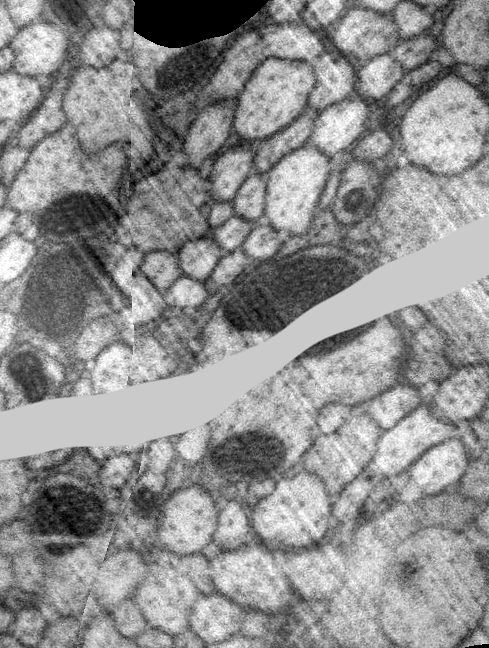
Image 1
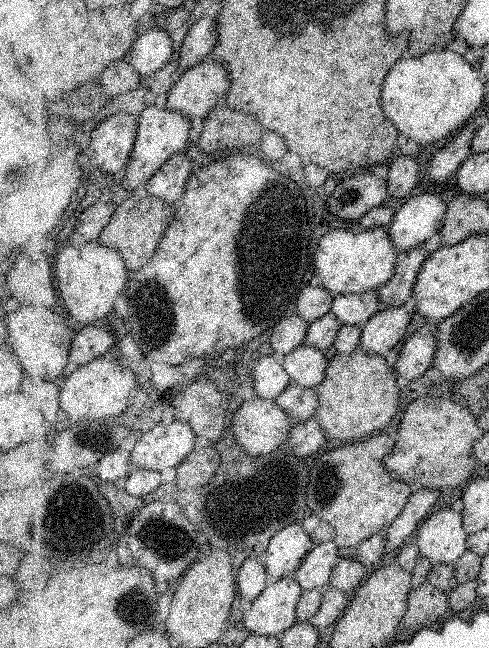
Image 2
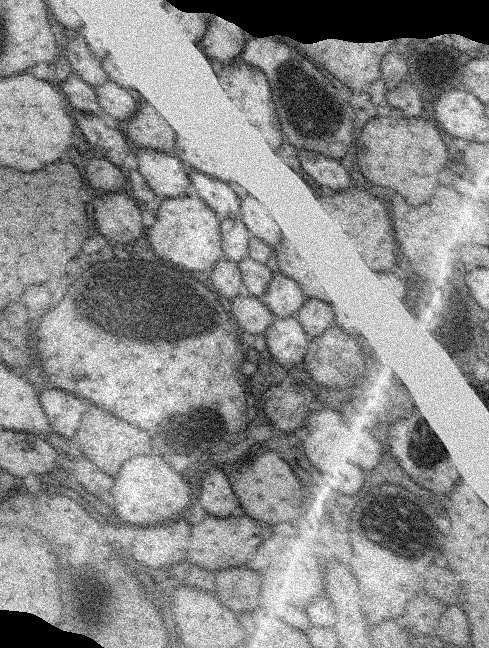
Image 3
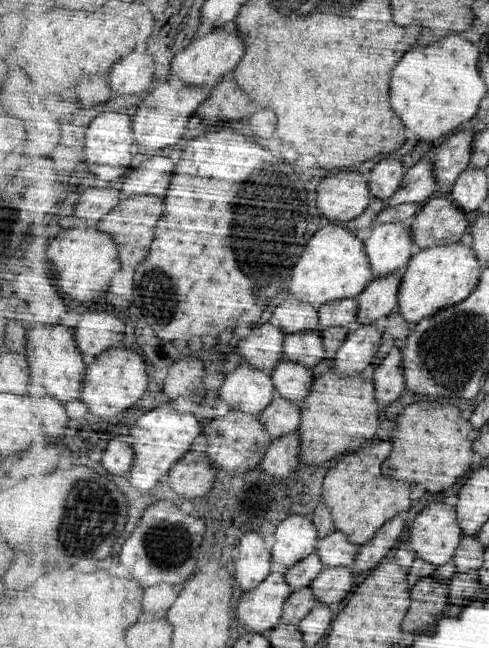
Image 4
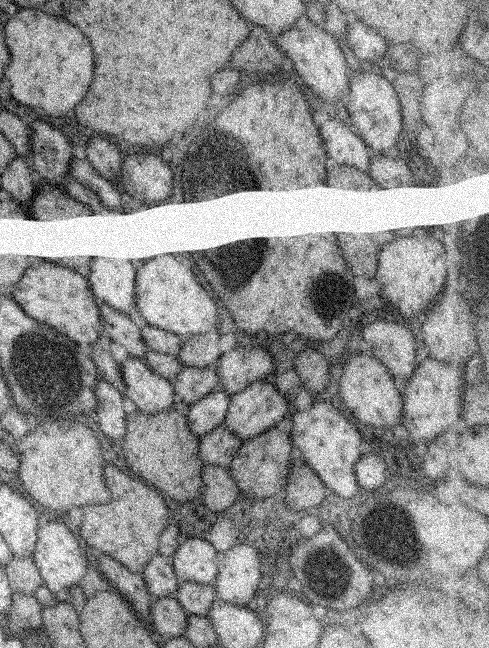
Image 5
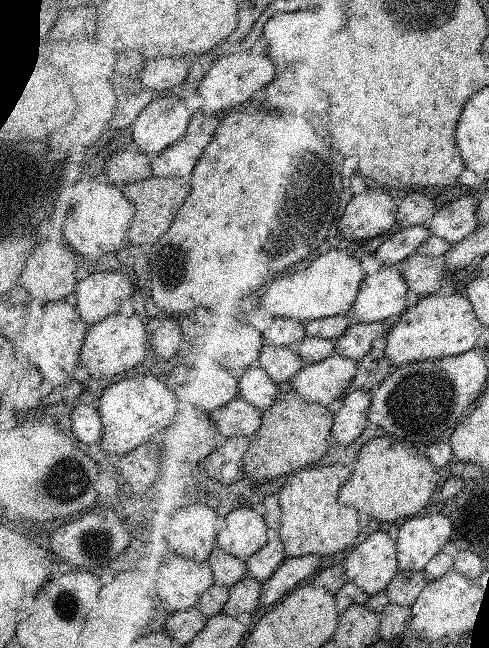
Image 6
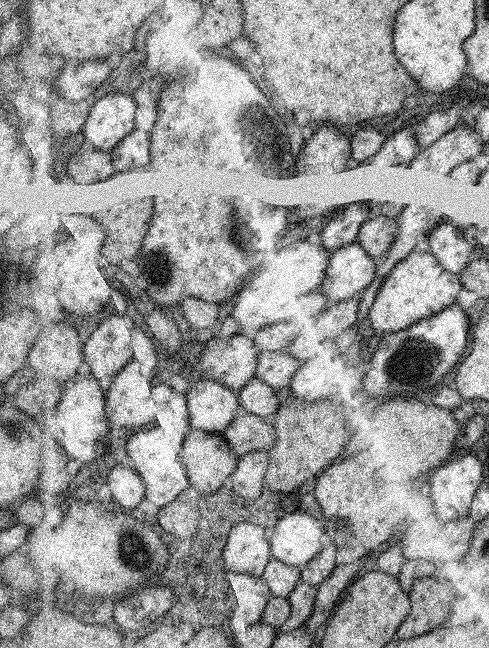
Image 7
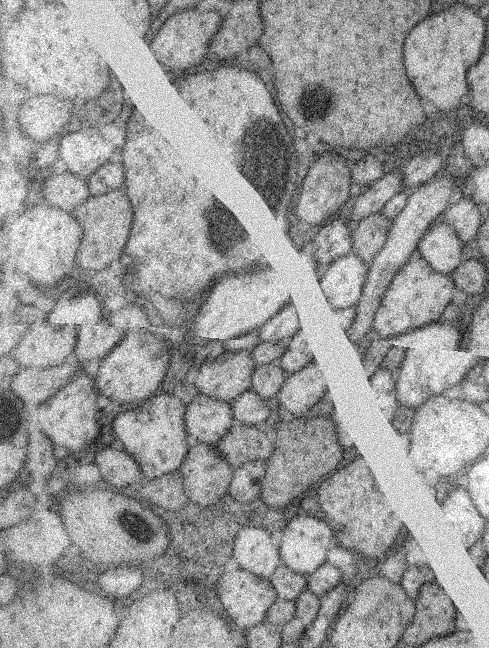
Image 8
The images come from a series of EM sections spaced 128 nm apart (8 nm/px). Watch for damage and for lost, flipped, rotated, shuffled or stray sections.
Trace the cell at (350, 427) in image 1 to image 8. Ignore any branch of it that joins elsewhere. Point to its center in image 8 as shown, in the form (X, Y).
(108, 219)

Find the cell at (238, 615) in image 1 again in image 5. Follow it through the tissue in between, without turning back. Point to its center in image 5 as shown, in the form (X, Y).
(482, 405)

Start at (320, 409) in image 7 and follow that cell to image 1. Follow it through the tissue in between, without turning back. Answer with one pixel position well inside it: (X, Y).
(162, 212)

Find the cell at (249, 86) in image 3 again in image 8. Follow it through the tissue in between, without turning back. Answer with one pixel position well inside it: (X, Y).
(417, 296)

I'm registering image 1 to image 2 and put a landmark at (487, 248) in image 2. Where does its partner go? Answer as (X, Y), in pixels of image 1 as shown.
(298, 74)

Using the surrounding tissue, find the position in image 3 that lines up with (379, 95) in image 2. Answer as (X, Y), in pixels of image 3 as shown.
(19, 177)

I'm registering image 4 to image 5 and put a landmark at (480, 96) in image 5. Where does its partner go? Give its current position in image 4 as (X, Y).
(5, 126)

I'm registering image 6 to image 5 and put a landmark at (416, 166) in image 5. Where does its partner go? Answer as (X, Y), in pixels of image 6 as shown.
(108, 156)

